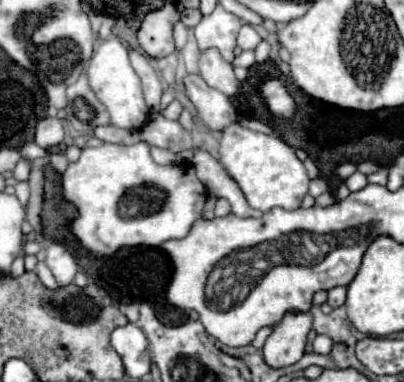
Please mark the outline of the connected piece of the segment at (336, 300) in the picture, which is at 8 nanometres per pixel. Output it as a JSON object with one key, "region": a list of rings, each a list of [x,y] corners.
{"region":[[[335,286],[335,288],[331,288],[329,292],[327,292],[327,296],[329,296],[329,304],[333,306],[333,308],[337,308],[337,306],[341,306],[343,302],[345,302],[345,288],[343,286]]]}

